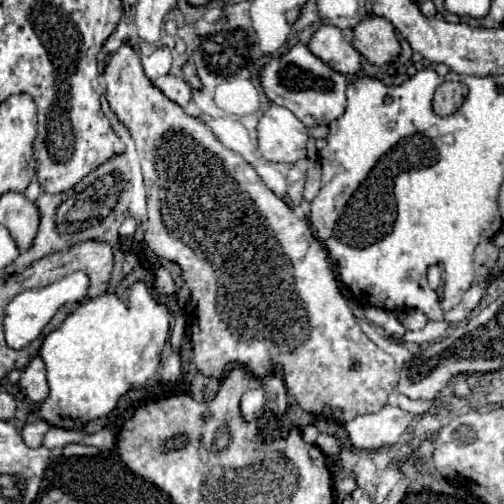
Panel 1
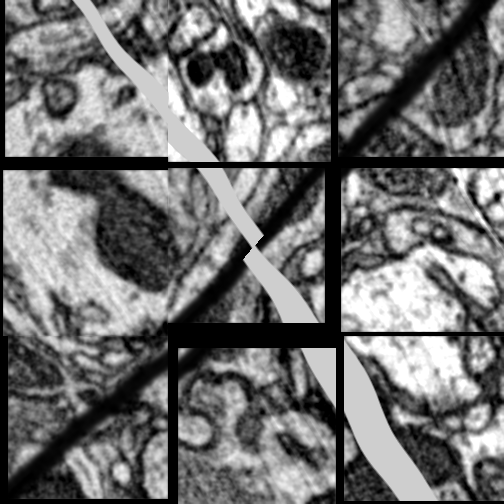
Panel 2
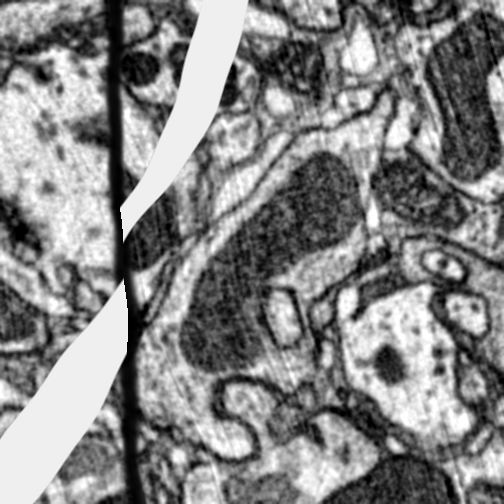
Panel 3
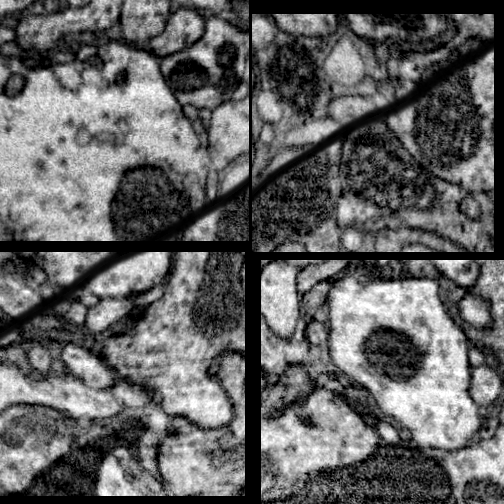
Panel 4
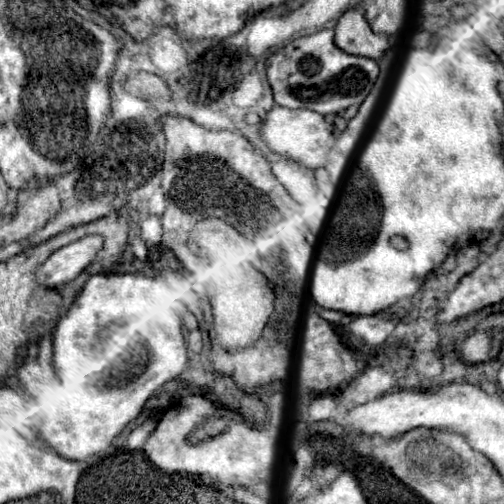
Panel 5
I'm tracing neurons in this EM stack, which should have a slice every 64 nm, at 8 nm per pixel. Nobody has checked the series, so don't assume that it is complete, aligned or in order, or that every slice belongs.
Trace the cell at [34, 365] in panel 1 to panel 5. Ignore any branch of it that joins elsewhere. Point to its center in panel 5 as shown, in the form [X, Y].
[37, 381]

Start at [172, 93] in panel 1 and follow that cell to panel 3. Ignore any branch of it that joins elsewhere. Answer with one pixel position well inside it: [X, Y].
[350, 102]

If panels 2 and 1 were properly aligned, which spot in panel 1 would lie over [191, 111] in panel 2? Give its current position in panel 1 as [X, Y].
[339, 119]

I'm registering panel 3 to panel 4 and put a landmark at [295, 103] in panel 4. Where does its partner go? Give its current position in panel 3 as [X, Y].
[309, 96]

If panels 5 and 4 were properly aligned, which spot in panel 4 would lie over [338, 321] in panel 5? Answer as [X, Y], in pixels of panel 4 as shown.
[137, 305]

